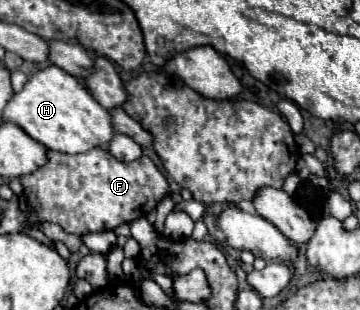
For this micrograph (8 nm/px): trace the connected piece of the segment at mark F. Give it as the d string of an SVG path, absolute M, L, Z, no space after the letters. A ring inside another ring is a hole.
M92 148L84 154L62 154L48 150L46 164L36 172L22 176L28 206L38 220L54 222L70 234L114 230L122 222L146 216L170 192L168 180L156 164L142 156L134 162L120 162L104 148Z

